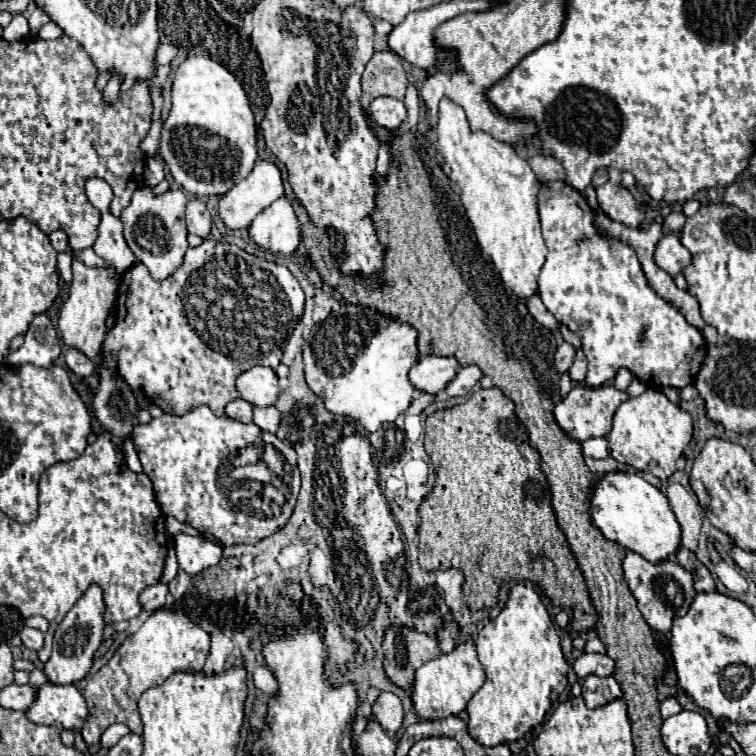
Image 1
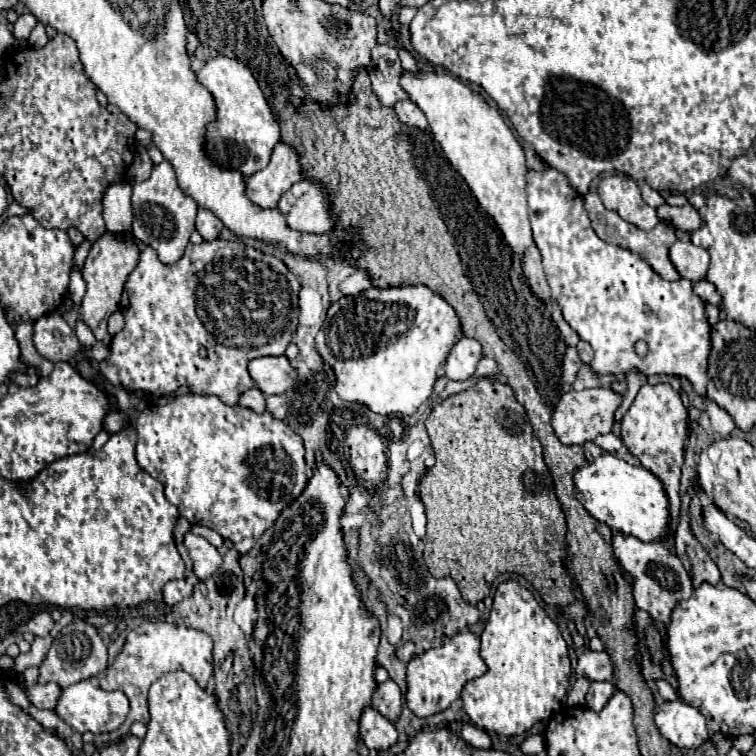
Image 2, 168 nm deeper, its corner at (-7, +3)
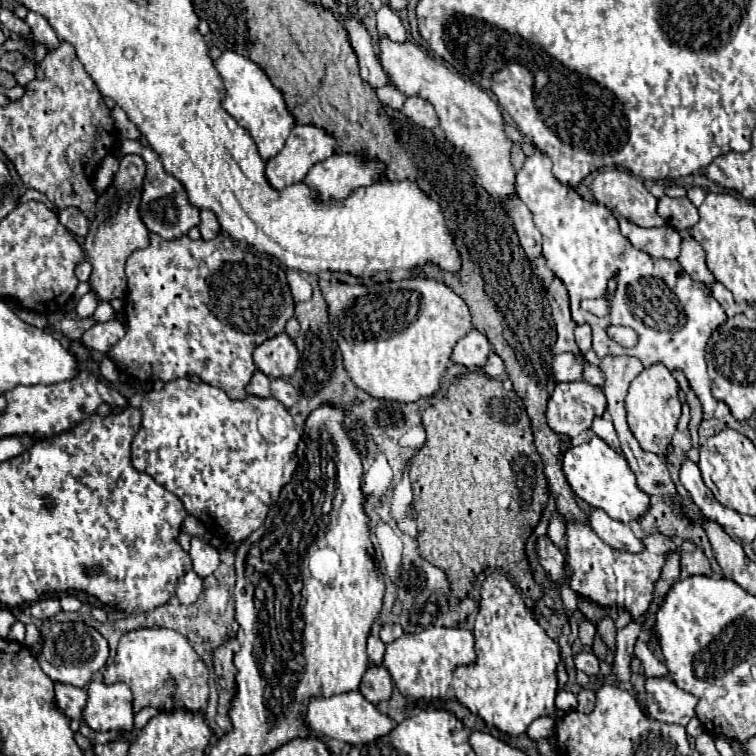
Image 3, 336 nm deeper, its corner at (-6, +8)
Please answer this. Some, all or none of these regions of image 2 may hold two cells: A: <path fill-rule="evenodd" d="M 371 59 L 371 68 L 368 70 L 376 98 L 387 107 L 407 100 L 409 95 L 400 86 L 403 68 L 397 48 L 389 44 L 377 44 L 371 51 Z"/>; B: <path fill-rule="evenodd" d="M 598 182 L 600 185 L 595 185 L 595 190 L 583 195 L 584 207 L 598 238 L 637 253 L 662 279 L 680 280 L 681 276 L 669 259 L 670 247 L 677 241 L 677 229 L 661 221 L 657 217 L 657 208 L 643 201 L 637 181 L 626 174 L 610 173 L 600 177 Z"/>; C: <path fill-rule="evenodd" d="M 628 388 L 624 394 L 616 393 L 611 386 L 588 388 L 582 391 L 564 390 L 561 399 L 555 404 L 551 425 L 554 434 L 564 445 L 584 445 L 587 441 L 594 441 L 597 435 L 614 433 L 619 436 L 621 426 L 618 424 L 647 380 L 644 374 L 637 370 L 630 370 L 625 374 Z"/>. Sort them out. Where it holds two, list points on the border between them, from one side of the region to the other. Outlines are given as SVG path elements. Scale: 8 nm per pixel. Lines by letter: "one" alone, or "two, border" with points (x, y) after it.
A: one
B: two, border (595, 190), (608, 209), (614, 210), (627, 222), (643, 230), (649, 230), (660, 221)
C: two, border (623, 394), (621, 403), (615, 411), (615, 422), (611, 432)

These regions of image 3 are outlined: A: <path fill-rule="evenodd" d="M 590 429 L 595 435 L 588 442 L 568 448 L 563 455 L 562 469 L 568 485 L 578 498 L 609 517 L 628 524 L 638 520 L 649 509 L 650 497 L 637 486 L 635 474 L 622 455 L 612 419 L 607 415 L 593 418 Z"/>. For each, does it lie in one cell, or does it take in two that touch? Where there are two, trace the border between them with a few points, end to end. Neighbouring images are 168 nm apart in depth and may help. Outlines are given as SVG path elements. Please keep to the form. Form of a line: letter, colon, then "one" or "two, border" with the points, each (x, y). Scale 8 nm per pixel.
A: two, border (595, 435), (598, 435), (610, 447), (621, 454)

